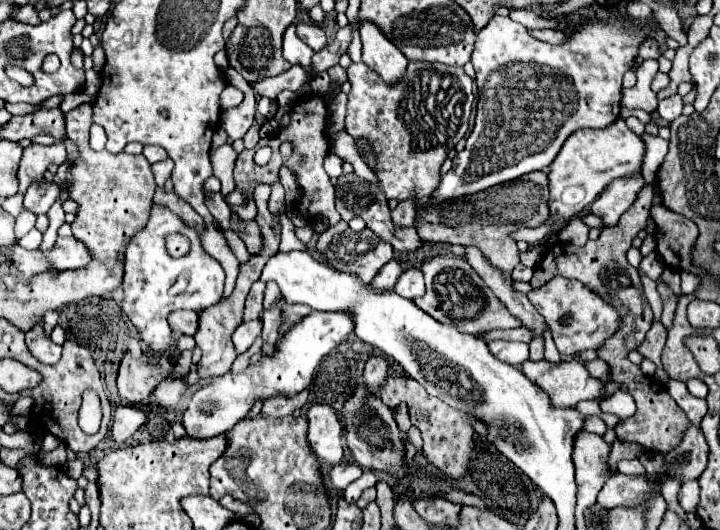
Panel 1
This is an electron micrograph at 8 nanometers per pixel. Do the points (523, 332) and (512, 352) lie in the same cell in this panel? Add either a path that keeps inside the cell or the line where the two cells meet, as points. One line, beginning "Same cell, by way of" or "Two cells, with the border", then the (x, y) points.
Two cells, with the border (486, 342), (501, 339), (504, 341), (517, 341), (529, 344)

